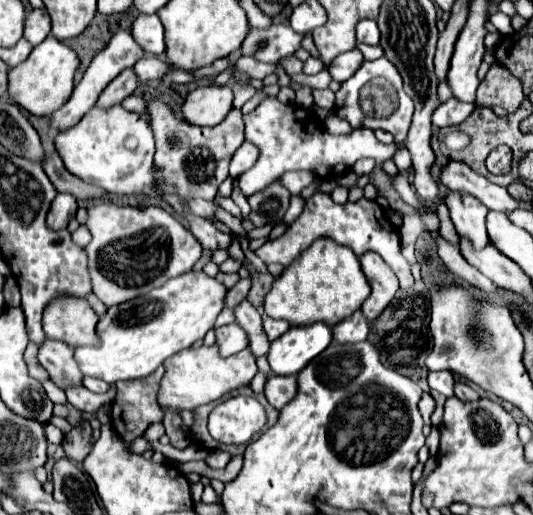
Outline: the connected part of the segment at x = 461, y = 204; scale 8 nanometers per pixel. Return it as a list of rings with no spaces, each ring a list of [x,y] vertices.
[[[448,191],[446,205],[450,209],[452,223],[462,237],[468,237],[476,249],[482,249],[482,245],[490,243],[486,233],[488,207],[484,203],[468,193]]]

